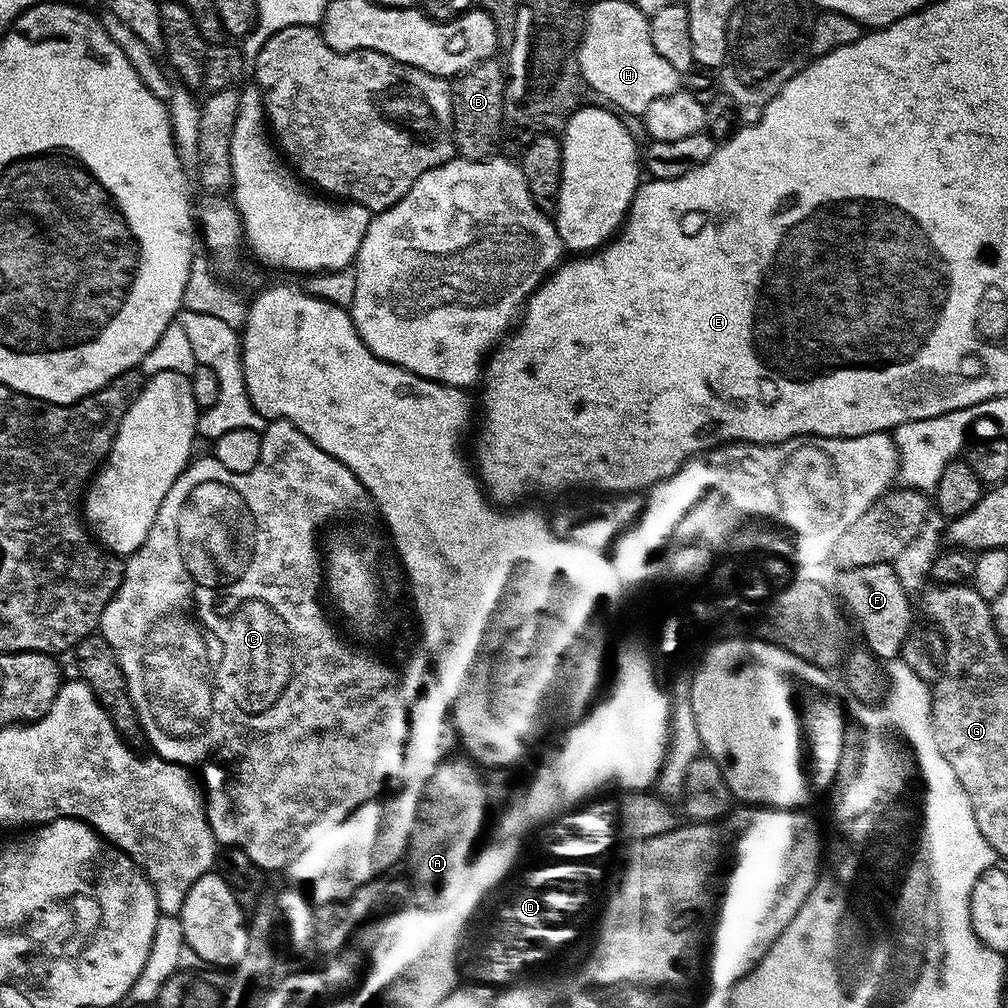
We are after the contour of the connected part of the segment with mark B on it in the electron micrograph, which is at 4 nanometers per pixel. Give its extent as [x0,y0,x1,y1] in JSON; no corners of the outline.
[451,59,506,160]

